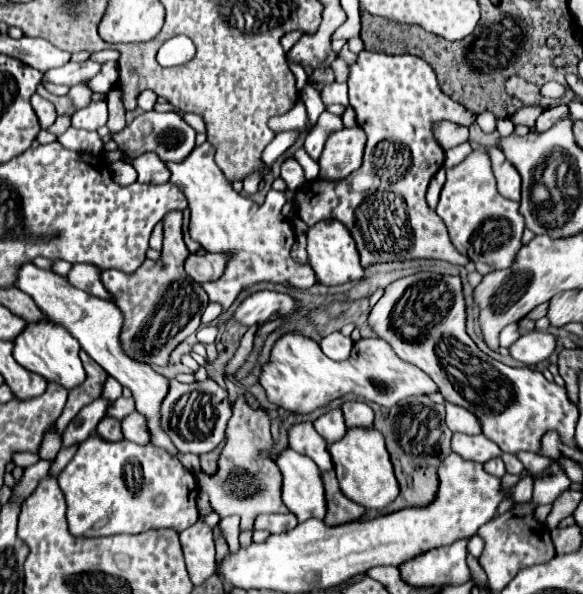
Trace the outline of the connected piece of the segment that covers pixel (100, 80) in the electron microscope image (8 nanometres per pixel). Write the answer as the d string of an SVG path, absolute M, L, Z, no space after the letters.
M104 62L102 70L94 78L88 80L90 88L94 92L100 92L100 94L110 92L116 82L118 82L118 64L116 62Z

